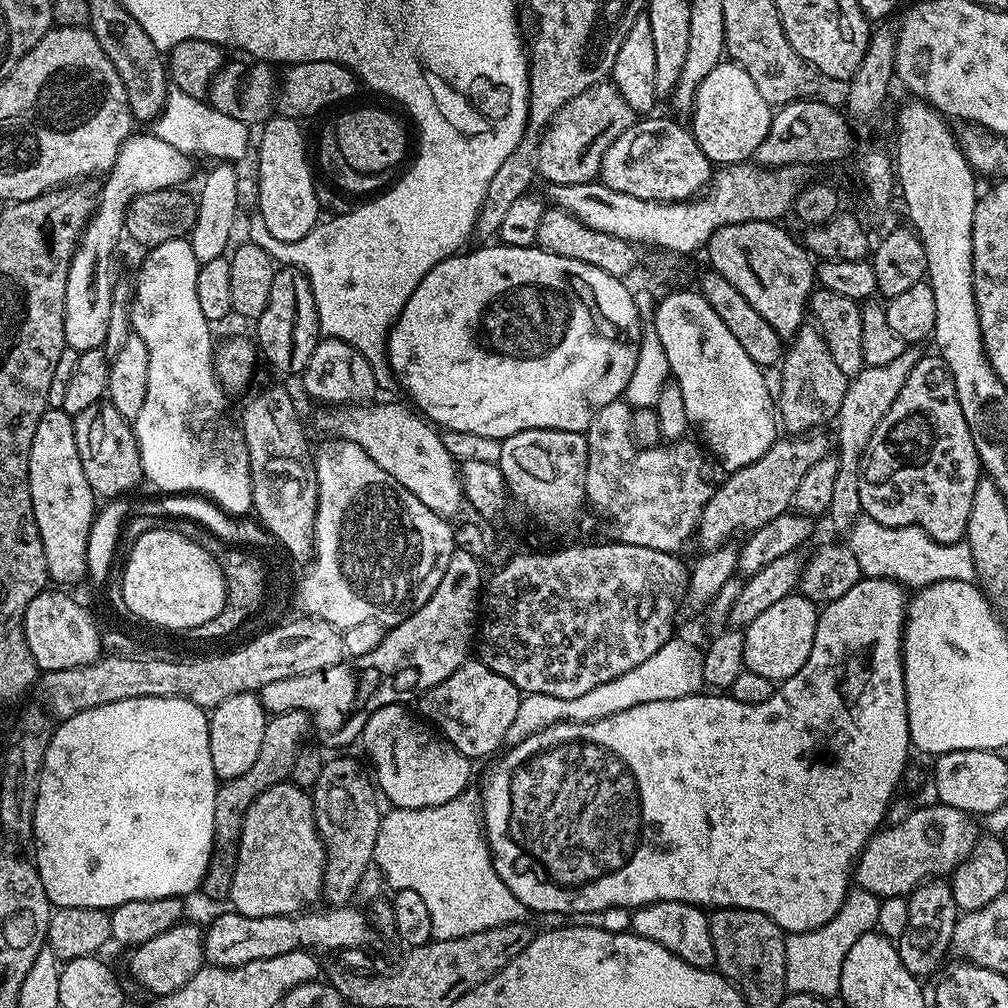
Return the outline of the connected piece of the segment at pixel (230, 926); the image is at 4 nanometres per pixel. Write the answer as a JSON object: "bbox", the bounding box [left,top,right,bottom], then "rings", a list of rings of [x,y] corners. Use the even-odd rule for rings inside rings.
{"bbox":[204,910,297,968],"rings":[[[235,910],[221,911],[220,915],[207,927],[204,951],[213,965],[221,968],[237,968],[246,962],[274,958],[278,954],[297,951],[296,920],[291,916],[243,916]]]}

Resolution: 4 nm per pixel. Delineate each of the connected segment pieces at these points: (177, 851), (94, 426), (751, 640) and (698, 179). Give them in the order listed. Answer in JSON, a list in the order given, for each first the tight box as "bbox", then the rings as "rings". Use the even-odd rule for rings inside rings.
[{"bbox":[31,696,218,910],"rings":[[[128,696],[125,700],[84,709],[56,724],[49,735],[38,782],[37,806],[31,814],[34,837],[34,863],[46,886],[48,901],[57,909],[64,907],[90,907],[111,910],[126,902],[158,900],[179,896],[187,898],[204,883],[208,865],[214,855],[216,827],[214,826],[214,798],[218,781],[214,762],[210,762],[209,713],[194,702],[182,698]]]},{"bbox":[74,399,144,498],"rings":[[[107,399],[99,400],[94,406],[86,406],[82,414],[74,418],[76,441],[78,442],[78,458],[82,458],[82,470],[86,474],[86,482],[100,498],[120,498],[136,483],[141,483],[144,471],[140,465],[140,451],[136,446],[136,434],[133,425]]]},{"bbox":[744,594,820,682],"rings":[[[791,594],[774,606],[767,607],[758,618],[754,618],[744,633],[744,667],[749,672],[763,674],[766,678],[777,682],[788,680],[810,658],[810,650],[814,646],[816,623],[820,620],[817,605],[803,594]]]},{"bbox":[599,118,714,202],"rings":[[[640,118],[614,141],[600,162],[599,179],[622,194],[663,202],[691,201],[709,187],[714,176],[712,161],[702,154],[691,131],[672,120]]]}]

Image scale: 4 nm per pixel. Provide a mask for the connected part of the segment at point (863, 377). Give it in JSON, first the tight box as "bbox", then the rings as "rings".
{"bbox":[826,350,917,533],"rings":[[[908,350],[886,366],[874,366],[873,368],[865,366],[857,376],[849,379],[848,389],[842,398],[835,419],[839,429],[836,440],[840,443],[838,474],[834,478],[834,491],[826,513],[827,519],[832,519],[832,528],[836,532],[851,533],[857,520],[861,519],[862,498],[858,498],[860,457],[863,456],[878,422],[882,422],[886,410],[890,410],[890,406],[894,406],[894,398],[898,398],[902,386],[906,386],[906,378],[910,374],[910,370],[914,370],[917,359],[917,353],[914,354],[912,350]]]}

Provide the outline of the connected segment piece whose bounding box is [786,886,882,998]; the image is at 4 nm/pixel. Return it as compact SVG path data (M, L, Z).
M859 886L853 887L838 914L830 922L810 932L791 933L786 939L786 986L788 992L792 994L805 992L808 996L821 998L835 997L840 990L842 962L846 962L846 954L850 954L850 946L854 946L854 942L858 942L858 938L862 938L862 934L873 931L877 927L881 901L881 897L877 896L875 892L868 892Z

